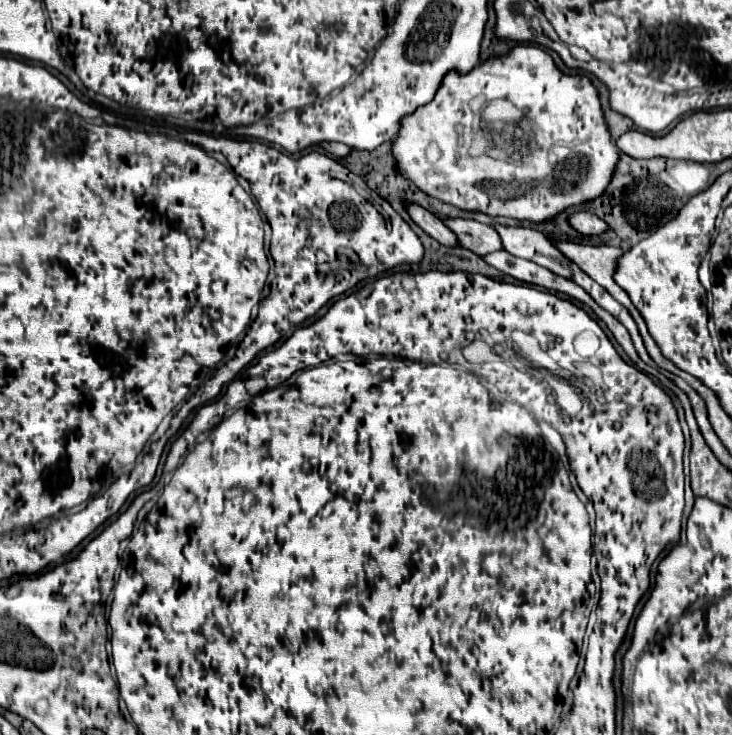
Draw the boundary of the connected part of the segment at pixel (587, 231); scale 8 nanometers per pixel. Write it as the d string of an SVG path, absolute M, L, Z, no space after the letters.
M577 212L577 214L573 214L573 216L569 218L569 222L571 222L571 226L573 226L577 232L581 232L581 234L585 234L585 236L597 236L597 234L603 234L603 232L609 230L607 222L603 222L601 218L597 218L597 216L591 214L591 212Z

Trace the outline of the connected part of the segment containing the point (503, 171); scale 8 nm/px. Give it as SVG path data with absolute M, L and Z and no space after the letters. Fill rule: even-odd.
M517 44L507 54L493 56L467 74L459 74L457 70L445 74L435 98L427 106L419 106L415 114L403 118L391 152L399 172L427 196L467 212L483 212L491 218L529 220L535 224L553 220L571 206L599 198L603 188L611 184L611 174L615 174L615 166L619 164L619 148L605 124L599 92L593 82L581 74L563 74L547 52L531 44ZM475 96L485 96L489 100L509 98L537 126L531 146L527 146L527 142L511 144L511 148L497 148L497 144L491 144L491 132L479 126L479 112L471 108ZM565 162L567 178L561 176Z

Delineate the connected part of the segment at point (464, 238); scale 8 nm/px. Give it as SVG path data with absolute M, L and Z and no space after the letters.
M457 218L457 220L443 220L459 238L461 246L467 248L467 250L473 250L475 254L489 254L489 252L497 252L503 248L503 244L499 242L499 234L491 228L491 226L485 226L485 224L479 224L475 220L463 220L463 218Z

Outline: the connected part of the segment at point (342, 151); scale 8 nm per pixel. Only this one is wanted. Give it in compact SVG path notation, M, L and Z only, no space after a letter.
M327 142L327 144L321 144L325 148L327 154L335 156L335 158L344 158L350 153L351 148L347 145L339 142Z

